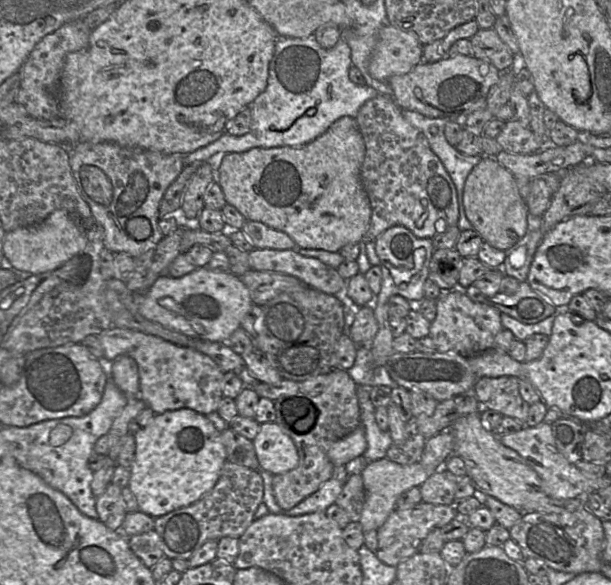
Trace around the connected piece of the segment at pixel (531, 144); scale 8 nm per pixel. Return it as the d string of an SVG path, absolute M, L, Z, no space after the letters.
M516 119L507 121L495 139L503 150L515 154L532 154L542 149L529 126Z

